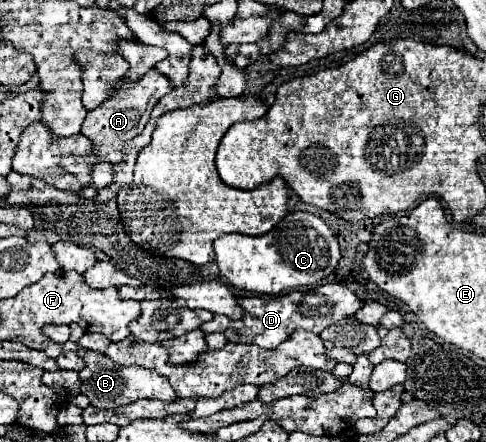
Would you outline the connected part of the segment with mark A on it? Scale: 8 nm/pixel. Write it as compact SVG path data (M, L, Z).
M149 71L149 73L143 75L143 79L137 85L123 87L117 95L105 99L101 107L89 111L87 117L85 117L85 121L83 121L81 133L87 139L93 141L93 147L95 147L97 153L105 155L111 163L119 163L123 159L123 153L121 153L123 145L127 145L133 137L137 137L137 135L143 133L153 107L171 89L173 89L173 85L169 83L169 79L165 75L161 75L159 71Z

